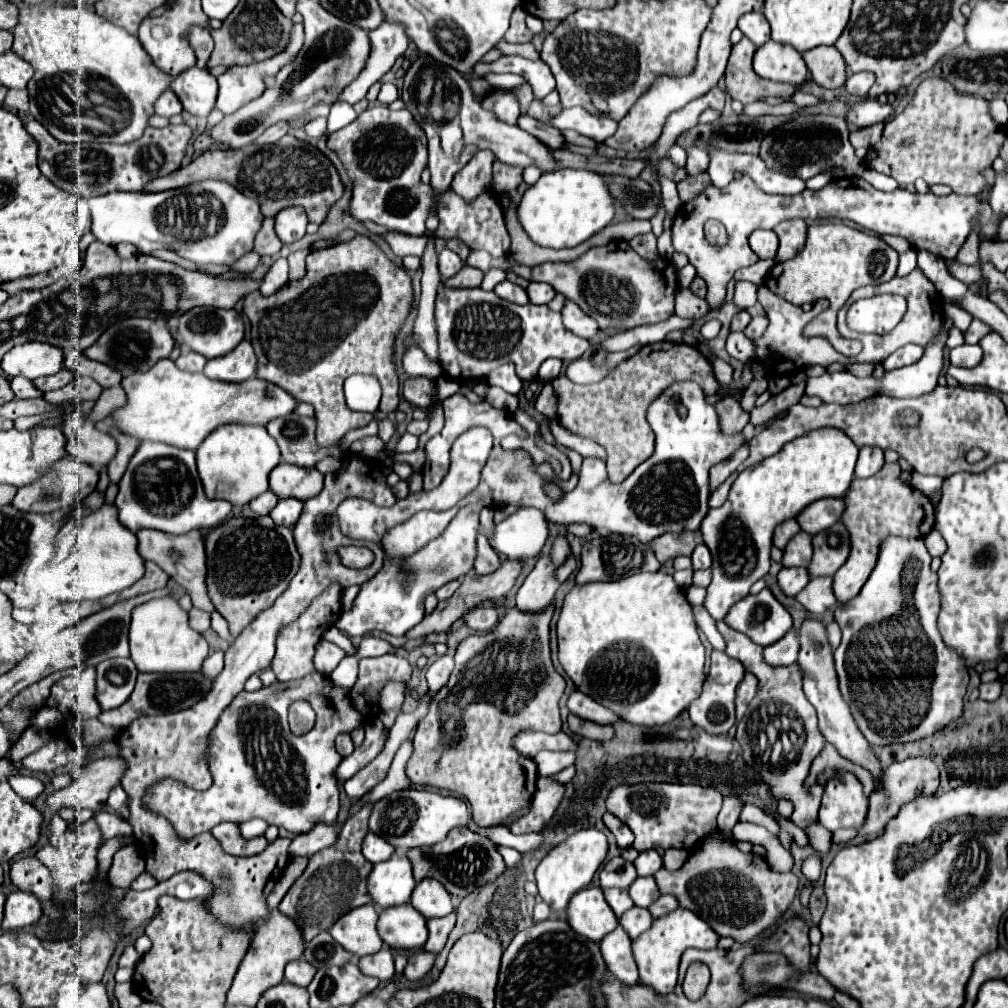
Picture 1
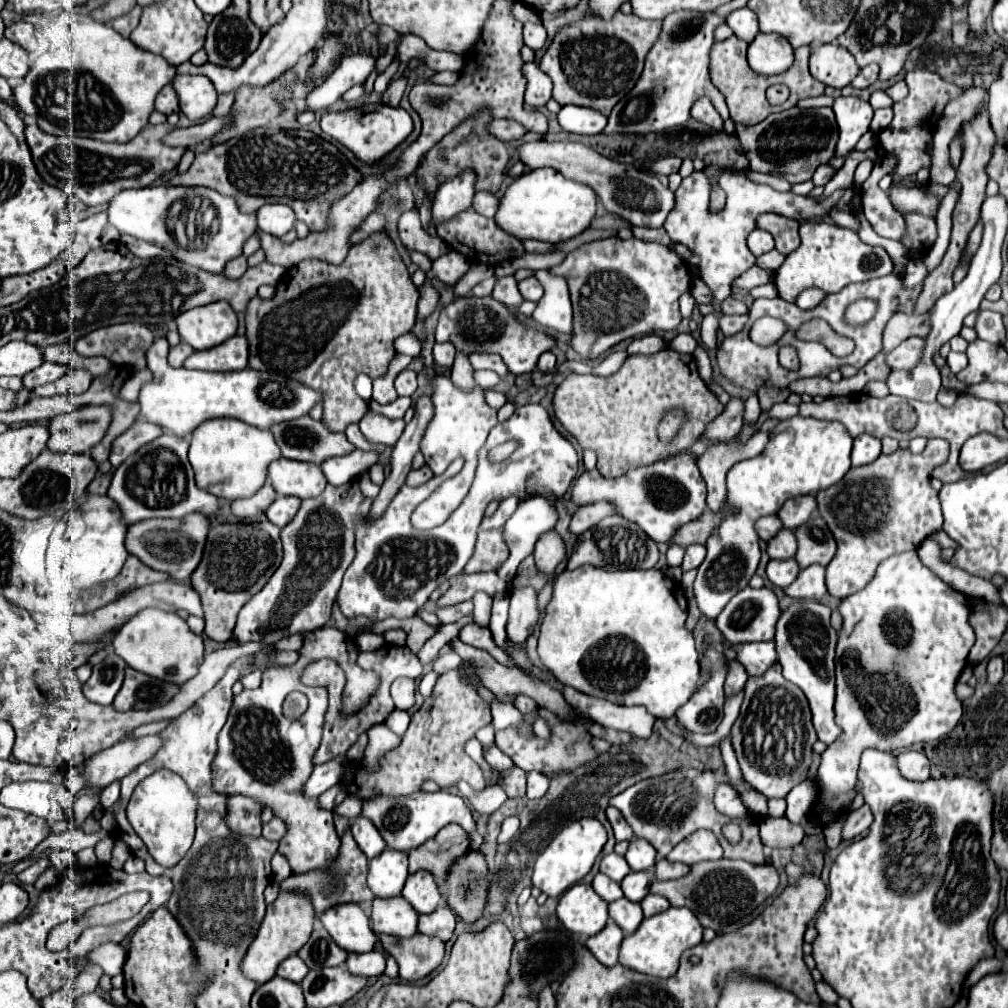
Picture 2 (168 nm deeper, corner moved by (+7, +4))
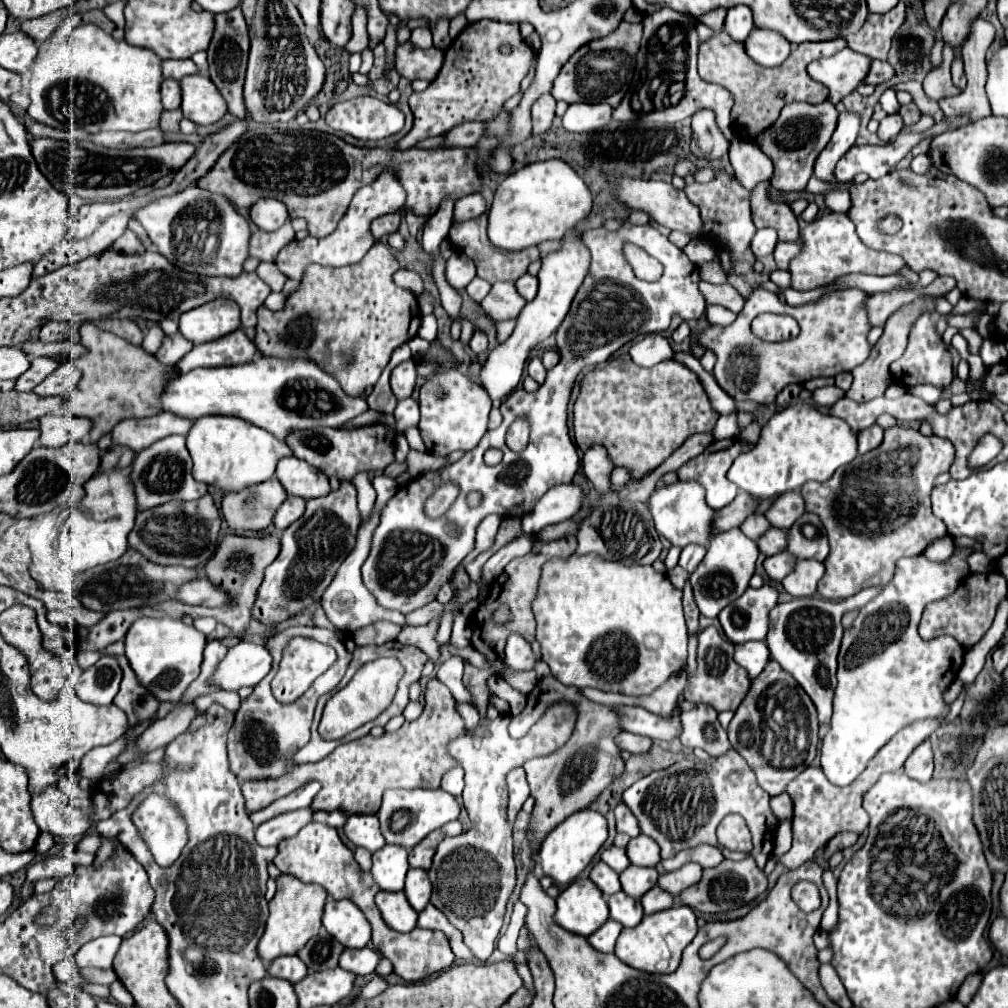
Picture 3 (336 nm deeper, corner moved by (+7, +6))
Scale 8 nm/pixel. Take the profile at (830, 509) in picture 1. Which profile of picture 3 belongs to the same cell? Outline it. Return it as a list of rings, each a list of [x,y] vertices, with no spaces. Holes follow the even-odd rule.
[[[786,492],[772,502],[772,506],[766,510],[764,516],[772,526],[788,530],[804,512],[806,512],[806,504],[800,492]]]

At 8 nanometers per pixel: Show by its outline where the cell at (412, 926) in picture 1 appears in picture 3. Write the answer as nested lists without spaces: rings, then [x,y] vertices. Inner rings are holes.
[[[378,892],[376,906],[382,920],[396,932],[410,932],[416,928],[416,910],[408,904],[404,892]]]

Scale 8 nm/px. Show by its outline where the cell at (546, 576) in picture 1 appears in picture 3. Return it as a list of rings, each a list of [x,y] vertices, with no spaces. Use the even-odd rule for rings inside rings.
[[[518,632],[510,634],[506,642],[506,664],[514,670],[532,670],[534,662],[536,654],[532,652],[530,642]]]

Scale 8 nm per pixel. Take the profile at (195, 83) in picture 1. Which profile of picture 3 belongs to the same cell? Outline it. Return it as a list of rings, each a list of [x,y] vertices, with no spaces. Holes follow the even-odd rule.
[[[192,74],[180,80],[184,118],[198,126],[218,122],[226,114],[226,102],[206,74]]]

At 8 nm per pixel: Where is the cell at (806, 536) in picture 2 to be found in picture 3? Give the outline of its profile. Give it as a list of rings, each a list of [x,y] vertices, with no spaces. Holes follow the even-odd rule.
[[[806,512],[788,530],[788,552],[794,554],[798,560],[816,558],[816,556],[818,556],[820,562],[826,560],[826,556],[828,556],[828,538],[826,538],[826,530],[824,530],[824,526],[822,526],[822,522],[820,522],[820,518],[816,514]],[[804,524],[812,524],[816,528],[816,536],[814,538],[806,538],[802,534],[802,526]]]

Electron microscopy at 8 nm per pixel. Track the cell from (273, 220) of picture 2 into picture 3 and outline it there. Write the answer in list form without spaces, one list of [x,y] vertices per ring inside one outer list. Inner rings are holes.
[[[262,198],[258,200],[252,208],[250,208],[250,220],[260,228],[260,230],[278,230],[280,226],[284,226],[284,222],[288,220],[288,210],[286,206],[282,206],[282,202],[278,200],[270,200],[270,198]]]

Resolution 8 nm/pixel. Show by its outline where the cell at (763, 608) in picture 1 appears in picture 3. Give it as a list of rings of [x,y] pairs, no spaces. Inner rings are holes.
[[[764,584],[754,590],[748,588],[736,602],[728,604],[718,620],[724,634],[732,644],[742,644],[748,640],[766,640],[768,634],[768,614],[778,602],[776,588]]]

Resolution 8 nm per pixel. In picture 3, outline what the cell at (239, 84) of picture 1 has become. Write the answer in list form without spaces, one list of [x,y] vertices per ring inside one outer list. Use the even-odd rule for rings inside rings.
[[[164,60],[162,62],[162,74],[164,78],[182,80],[188,74],[196,74],[198,66],[192,60]]]

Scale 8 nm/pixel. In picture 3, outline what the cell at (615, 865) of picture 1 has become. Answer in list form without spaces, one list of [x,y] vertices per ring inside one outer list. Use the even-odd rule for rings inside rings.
[[[616,846],[604,850],[604,852],[600,854],[600,858],[602,858],[602,862],[606,862],[606,864],[608,864],[614,872],[618,872],[618,874],[630,866],[630,860],[628,860],[626,852],[624,852],[622,848],[616,848]]]

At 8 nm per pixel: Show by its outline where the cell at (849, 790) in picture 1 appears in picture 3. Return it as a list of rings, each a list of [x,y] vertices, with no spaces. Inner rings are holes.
[[[958,548],[956,554],[946,564],[936,564],[926,560],[922,554],[912,558],[900,558],[896,562],[896,572],[892,580],[882,588],[882,592],[860,608],[854,624],[844,630],[840,654],[838,654],[838,686],[834,692],[834,714],[832,728],[826,734],[820,750],[822,770],[826,778],[836,786],[848,786],[858,774],[868,766],[870,758],[890,742],[898,730],[918,722],[918,720],[938,720],[946,722],[950,704],[944,700],[946,688],[956,680],[958,670],[964,662],[964,646],[958,644],[954,636],[940,636],[934,640],[922,640],[918,636],[918,622],[926,604],[942,600],[956,592],[962,574],[968,572],[966,556],[970,548]]]

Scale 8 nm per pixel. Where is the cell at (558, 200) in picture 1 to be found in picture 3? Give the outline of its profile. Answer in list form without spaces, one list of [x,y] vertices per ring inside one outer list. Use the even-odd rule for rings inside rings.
[[[544,160],[512,172],[496,190],[488,214],[488,238],[498,248],[524,250],[544,240],[562,238],[592,210],[592,196],[584,180],[564,160]]]

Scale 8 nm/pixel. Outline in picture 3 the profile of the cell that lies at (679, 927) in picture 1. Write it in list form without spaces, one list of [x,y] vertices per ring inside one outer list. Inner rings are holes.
[[[674,906],[658,914],[644,916],[636,928],[624,928],[616,942],[614,954],[636,970],[654,972],[654,974],[670,974],[678,968],[682,950],[684,946],[690,944],[696,932],[698,932],[698,924],[696,924],[694,910],[690,910],[690,906]]]

